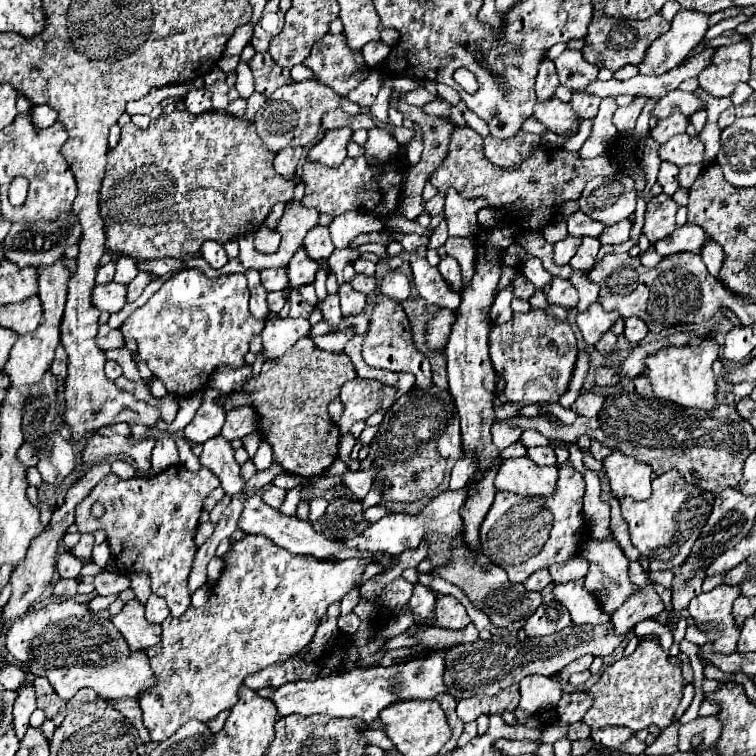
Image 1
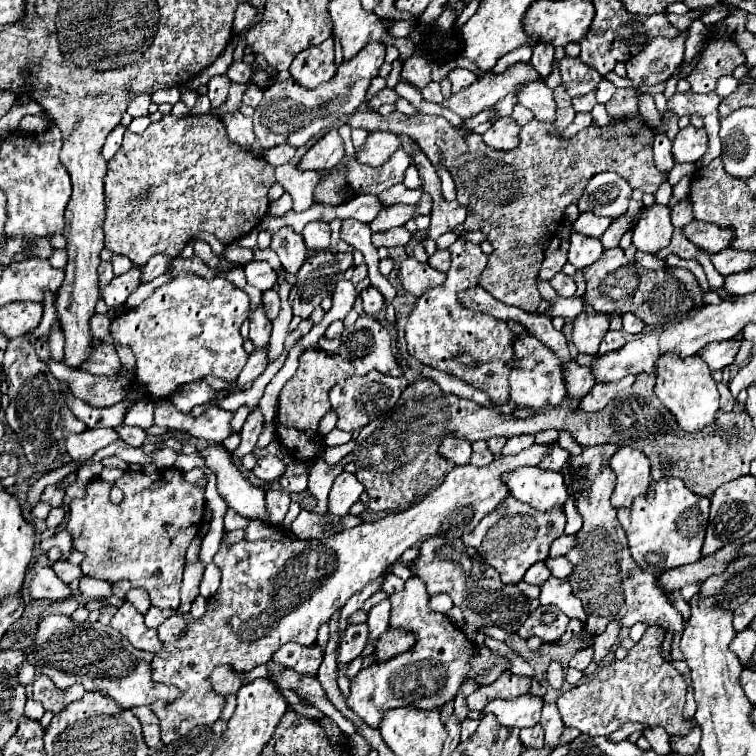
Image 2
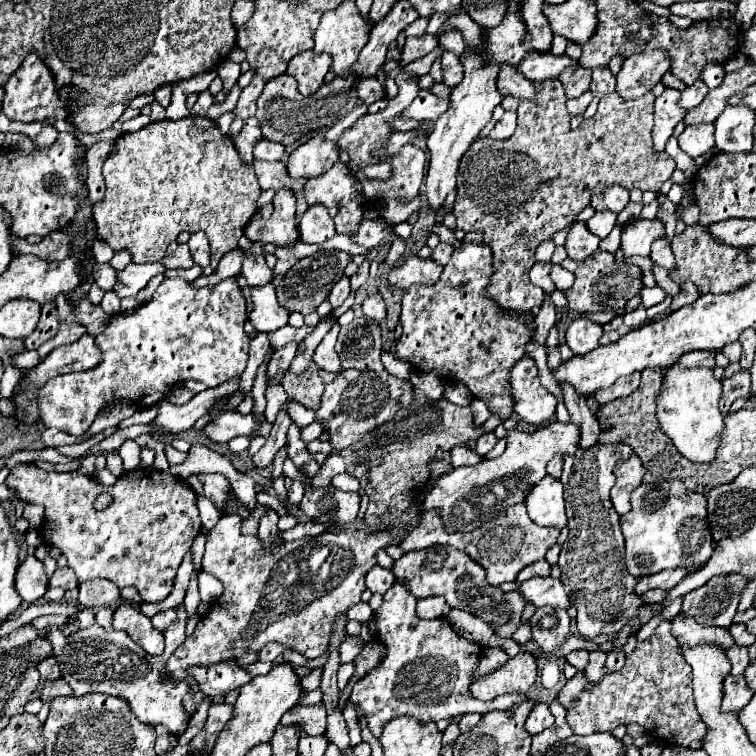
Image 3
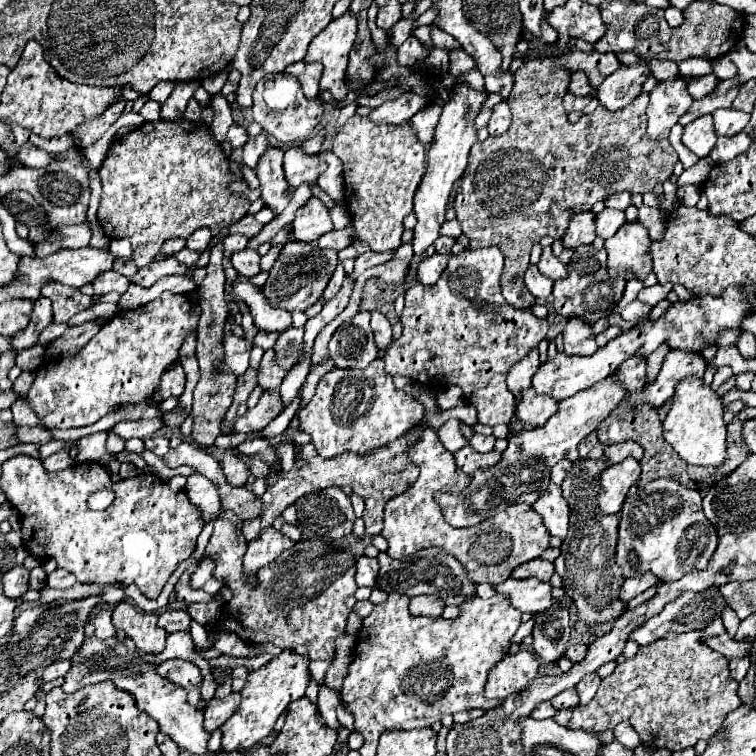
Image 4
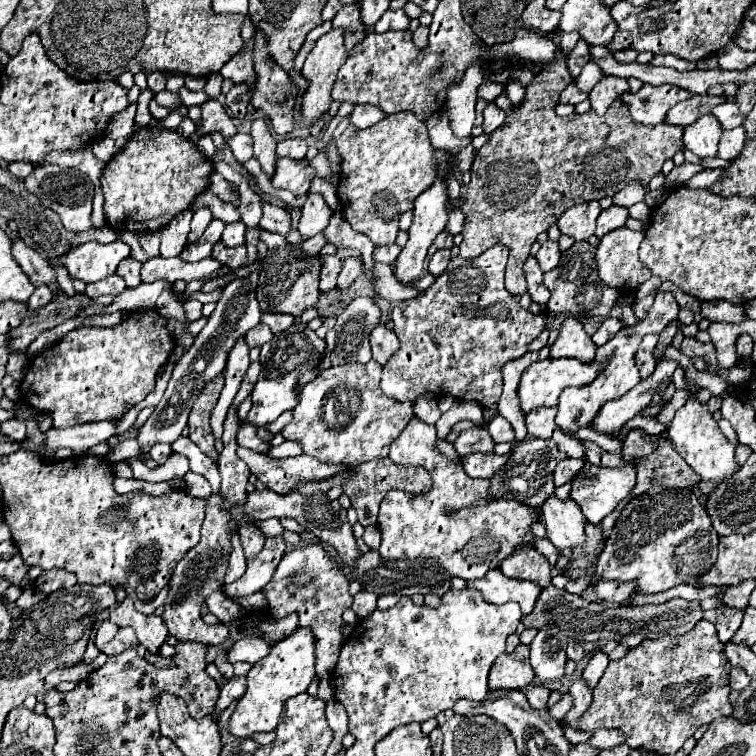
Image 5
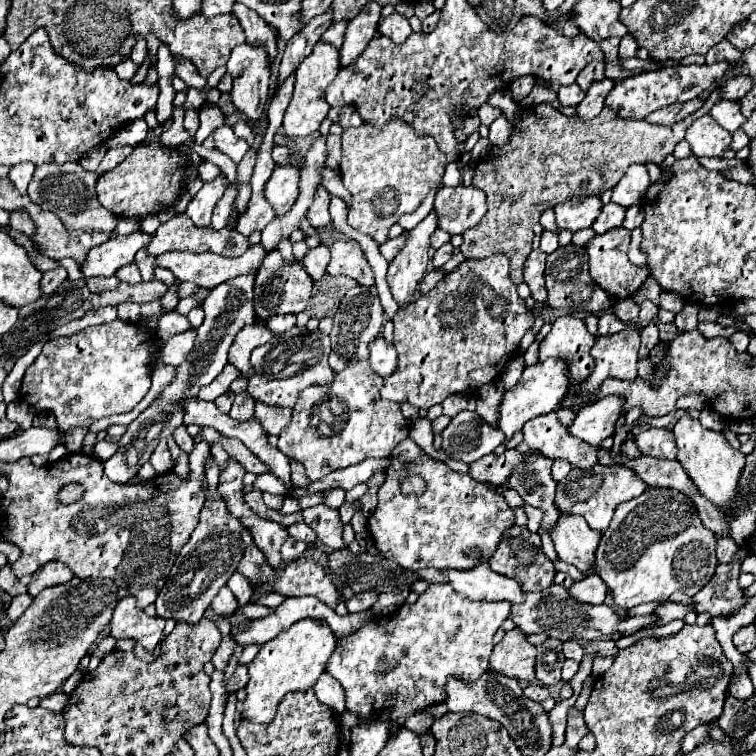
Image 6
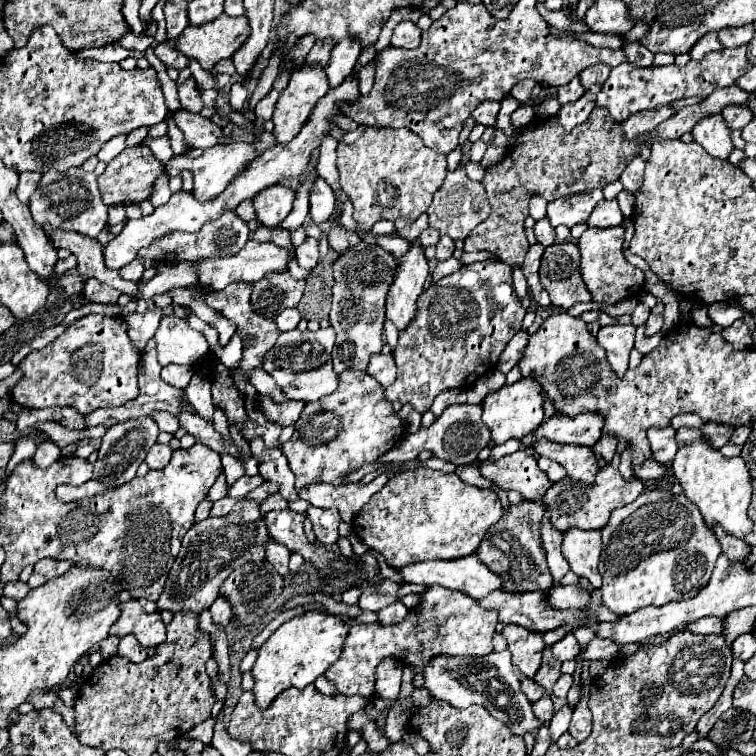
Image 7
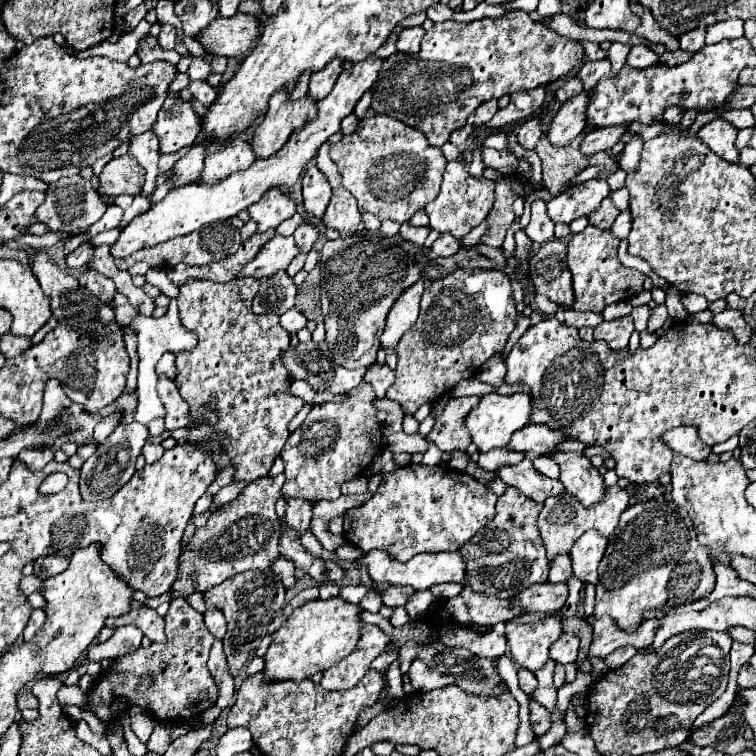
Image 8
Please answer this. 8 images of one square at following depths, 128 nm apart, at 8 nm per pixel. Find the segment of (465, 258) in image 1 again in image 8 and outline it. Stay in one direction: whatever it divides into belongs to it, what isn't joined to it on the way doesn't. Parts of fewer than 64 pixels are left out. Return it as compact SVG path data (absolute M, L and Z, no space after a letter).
M456 270L442 280L430 282L430 286L426 286L422 294L420 316L416 324L400 338L396 346L396 380L386 390L386 398L396 400L402 406L404 414L414 414L422 404L436 402L438 396L452 390L460 380L476 376L490 356L504 350L504 344L514 330L516 320L518 310L512 296L512 284L502 270Z

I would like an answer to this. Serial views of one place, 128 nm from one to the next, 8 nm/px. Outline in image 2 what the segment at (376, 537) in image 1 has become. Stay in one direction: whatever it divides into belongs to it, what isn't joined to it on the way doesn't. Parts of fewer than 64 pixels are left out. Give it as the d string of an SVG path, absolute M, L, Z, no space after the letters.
M534 444L516 456L502 456L480 468L472 464L456 466L434 492L408 510L388 514L376 522L364 522L330 538L298 542L240 540L228 548L220 544L214 562L222 570L222 584L208 600L206 614L196 620L190 614L176 612L158 628L162 650L154 654L152 678L154 682L172 684L182 692L174 702L154 702L150 706L160 720L162 742L168 744L194 726L212 724L220 718L226 696L214 692L210 684L210 674L216 666L228 664L234 672L244 674L270 662L274 652L286 642L314 644L320 624L328 622L352 594L388 570L420 538L462 538L474 530L508 496L500 476L520 466L538 464L548 448Z

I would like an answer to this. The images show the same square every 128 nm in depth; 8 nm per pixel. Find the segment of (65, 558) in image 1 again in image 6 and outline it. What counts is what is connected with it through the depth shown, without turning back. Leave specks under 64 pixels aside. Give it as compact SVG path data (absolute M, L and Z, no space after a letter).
M48 562L46 566L38 568L32 574L32 582L28 584L28 594L36 596L44 588L58 586L58 584L68 584L72 578L74 578L74 574L68 566L62 566L62 562Z

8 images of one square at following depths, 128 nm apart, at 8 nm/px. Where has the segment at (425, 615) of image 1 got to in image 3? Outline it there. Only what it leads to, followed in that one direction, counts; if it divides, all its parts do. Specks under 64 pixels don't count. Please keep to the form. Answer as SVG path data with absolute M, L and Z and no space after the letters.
M394 584L386 594L382 606L376 610L376 638L386 646L384 660L368 672L352 688L350 700L364 714L370 732L380 738L386 722L396 716L414 716L420 722L438 722L440 718L454 718L458 714L478 712L488 714L492 710L514 710L528 694L506 694L490 702L470 698L470 678L478 664L482 648L452 632L452 626L444 618L422 620L416 616L418 598L402 584Z

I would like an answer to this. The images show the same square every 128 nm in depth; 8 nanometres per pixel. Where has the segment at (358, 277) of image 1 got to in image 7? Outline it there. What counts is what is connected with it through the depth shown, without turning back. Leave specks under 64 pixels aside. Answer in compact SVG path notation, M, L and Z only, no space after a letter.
M374 354L366 368L384 388L388 388L396 380L396 364L392 354Z

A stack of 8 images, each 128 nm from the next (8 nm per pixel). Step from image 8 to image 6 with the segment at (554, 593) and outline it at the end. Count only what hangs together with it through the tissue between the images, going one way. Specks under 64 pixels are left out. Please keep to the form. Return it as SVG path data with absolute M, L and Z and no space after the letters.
M590 574L580 582L574 582L570 586L570 594L572 598L576 598L578 602L586 602L586 604L602 604L604 598L608 596L608 586L602 582L602 578L598 574Z

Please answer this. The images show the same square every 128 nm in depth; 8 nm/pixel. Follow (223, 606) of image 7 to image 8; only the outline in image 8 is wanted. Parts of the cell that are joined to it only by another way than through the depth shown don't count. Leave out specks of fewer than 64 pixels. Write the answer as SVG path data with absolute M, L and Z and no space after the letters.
M218 608L206 610L204 622L206 622L208 630L214 634L214 638L220 638L220 640L224 638L224 634L226 634L226 620L224 620L222 610L218 610Z

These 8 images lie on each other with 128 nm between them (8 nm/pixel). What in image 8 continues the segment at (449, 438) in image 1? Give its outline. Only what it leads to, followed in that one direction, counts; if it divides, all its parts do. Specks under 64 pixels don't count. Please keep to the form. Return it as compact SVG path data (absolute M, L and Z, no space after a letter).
M524 458L520 464L506 464L496 470L496 476L508 484L518 488L522 494L532 498L534 502L544 502L548 496L558 496L562 494L564 486L560 480L552 480L542 476L530 458Z

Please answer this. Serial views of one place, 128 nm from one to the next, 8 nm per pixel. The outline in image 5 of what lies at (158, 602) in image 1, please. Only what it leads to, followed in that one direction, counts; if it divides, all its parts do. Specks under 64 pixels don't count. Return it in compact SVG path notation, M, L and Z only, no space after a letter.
M210 496L208 506L206 506L206 520L202 524L202 538L200 542L186 554L184 560L178 562L172 578L170 578L170 594L168 600L164 604L164 614L162 620L170 632L170 636L178 638L178 640L198 640L206 646L216 646L216 644L224 644L226 650L230 650L234 646L234 642L226 642L226 638L230 636L230 630L226 626L208 626L202 622L200 618L200 608L198 604L204 602L204 598L220 588L220 582L226 574L226 566L228 566L228 558L230 558L230 538L228 538L228 518L226 514L222 514L222 502L218 496Z

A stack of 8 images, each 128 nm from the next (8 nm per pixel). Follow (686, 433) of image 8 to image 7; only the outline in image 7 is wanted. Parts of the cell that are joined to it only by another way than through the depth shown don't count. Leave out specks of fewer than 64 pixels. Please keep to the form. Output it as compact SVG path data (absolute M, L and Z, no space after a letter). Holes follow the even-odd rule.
M706 422L702 426L702 430L706 430L706 434L710 434L710 438L714 438L714 446L722 448L730 440L734 426L726 426L726 424L718 424L718 422ZM650 428L648 430L648 440L650 440L650 450L656 462L668 464L674 460L674 452L678 444L674 442L674 428Z

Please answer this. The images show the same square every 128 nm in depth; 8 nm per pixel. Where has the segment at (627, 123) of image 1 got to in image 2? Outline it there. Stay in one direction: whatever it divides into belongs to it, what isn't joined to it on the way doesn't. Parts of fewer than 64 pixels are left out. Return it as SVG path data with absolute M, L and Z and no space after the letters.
M596 104L594 106L594 110L591 112L592 114L592 122L596 124L596 126L608 126L608 124L612 124L614 120L608 116L608 112L606 112L606 108L602 106L602 104Z

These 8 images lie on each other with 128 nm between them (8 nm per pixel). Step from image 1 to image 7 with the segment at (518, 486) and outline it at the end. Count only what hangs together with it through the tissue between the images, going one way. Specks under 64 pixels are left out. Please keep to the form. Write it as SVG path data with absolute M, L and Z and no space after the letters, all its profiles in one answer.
M570 528L564 532L562 556L568 560L572 572L588 578L594 588L602 586L602 576L598 572L602 540L600 530L580 530Z

